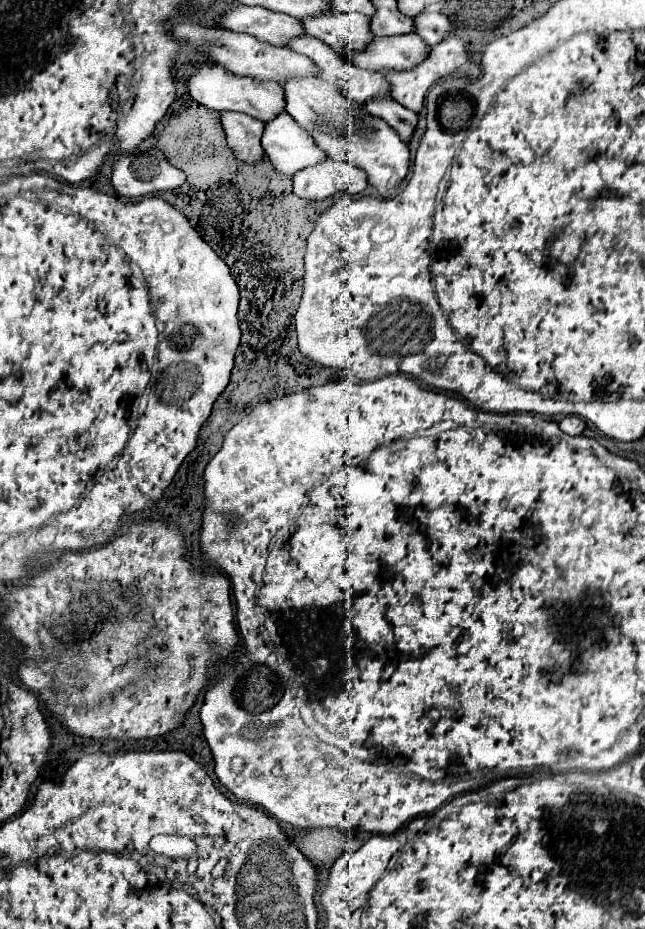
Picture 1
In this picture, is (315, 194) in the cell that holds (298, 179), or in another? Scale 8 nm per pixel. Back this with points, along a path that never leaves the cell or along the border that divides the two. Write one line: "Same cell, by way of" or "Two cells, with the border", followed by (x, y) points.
Same cell, by way of (304, 194)

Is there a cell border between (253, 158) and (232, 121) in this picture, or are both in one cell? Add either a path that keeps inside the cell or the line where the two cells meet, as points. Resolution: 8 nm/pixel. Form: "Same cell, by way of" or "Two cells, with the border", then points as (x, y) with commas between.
Same cell, by way of (242, 142)

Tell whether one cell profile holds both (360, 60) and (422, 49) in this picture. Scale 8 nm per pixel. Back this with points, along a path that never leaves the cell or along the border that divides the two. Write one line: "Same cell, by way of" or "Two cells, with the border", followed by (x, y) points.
Same cell, by way of (387, 52)

